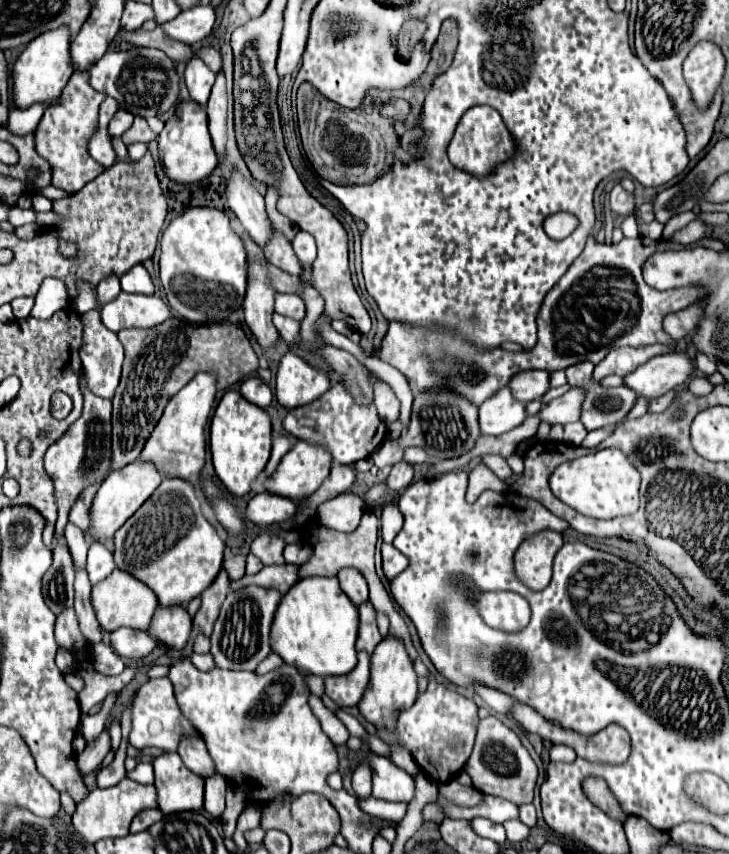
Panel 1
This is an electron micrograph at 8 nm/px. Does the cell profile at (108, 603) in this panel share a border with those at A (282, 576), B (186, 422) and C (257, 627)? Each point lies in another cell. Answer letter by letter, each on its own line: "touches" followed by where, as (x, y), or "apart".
A: apart
B: apart
C: apart

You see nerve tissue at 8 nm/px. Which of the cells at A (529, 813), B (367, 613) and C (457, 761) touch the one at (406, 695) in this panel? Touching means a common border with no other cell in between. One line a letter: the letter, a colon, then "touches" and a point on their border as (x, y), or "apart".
A: apart
B: touches (377, 645)
C: touches (401, 712)

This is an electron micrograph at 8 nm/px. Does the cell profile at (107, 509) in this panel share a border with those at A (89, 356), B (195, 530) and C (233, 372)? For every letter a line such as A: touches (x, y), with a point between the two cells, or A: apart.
A: apart
B: touches (137, 511)
C: touches (124, 466)

